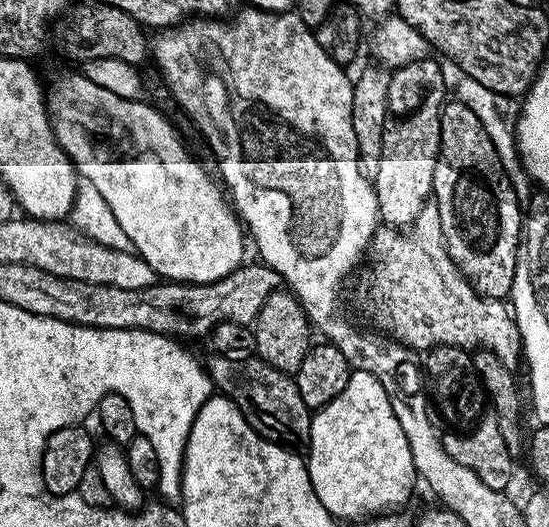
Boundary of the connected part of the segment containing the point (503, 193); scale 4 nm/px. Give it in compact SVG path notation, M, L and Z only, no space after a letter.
M458 101L445 102L440 113L440 125L439 160L437 161L436 172L433 173L432 189L433 201L439 207L441 213L441 229L445 233L445 245L449 249L449 257L453 261L453 265L457 265L457 269L461 274L471 282L473 290L490 299L506 300L511 293L513 273L521 262L521 236L525 231L525 211L521 206L521 200L519 200L513 189L511 178L505 173L505 165L501 165L501 157L497 157L497 149L493 149L493 141L489 141L489 133L485 133L481 121L477 121L477 116L474 115L473 109L469 109L469 105Z

